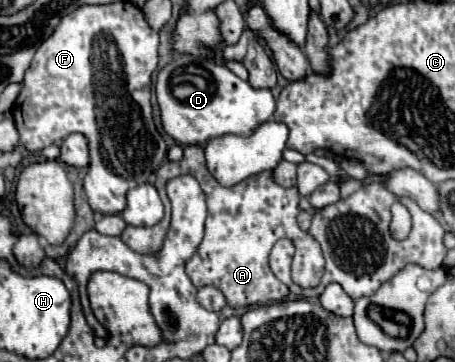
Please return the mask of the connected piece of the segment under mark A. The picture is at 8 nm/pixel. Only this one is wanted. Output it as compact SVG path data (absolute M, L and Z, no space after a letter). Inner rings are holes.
M185 145L185 155L181 161L171 163L165 161L157 169L157 181L155 187L161 195L161 201L165 205L165 217L153 225L153 227L127 227L121 235L123 243L129 245L133 251L141 255L157 255L163 247L163 239L169 229L171 213L169 213L169 197L165 193L165 185L169 179L179 175L191 175L201 183L201 189L207 199L207 221L205 221L205 235L201 245L197 247L195 255L187 261L185 271L195 287L203 285L215 285L223 291L229 307L253 307L253 305L265 305L265 303L279 303L289 295L287 285L283 285L273 271L269 269L269 251L275 245L277 239L287 237L295 243L295 257L293 257L293 281L307 289L317 287L325 269L325 259L319 247L319 243L307 233L301 231L297 225L297 203L301 199L299 191L295 187L285 189L275 183L273 173L257 173L255 177L247 177L245 181L223 187L217 183L217 179L207 171L205 155L201 145ZM253 203L265 203L269 207L259 207L253 211ZM233 231L233 233L231 233ZM213 269L213 271L211 271Z

